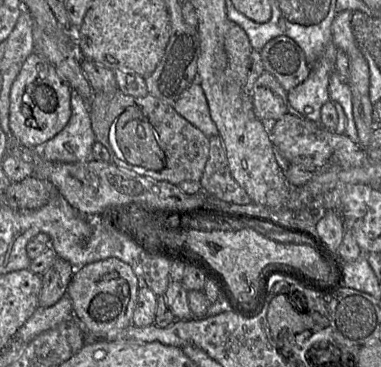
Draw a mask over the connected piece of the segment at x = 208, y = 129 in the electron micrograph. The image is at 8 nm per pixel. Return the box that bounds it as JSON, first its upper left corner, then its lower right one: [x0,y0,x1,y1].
[173,83,218,138]

